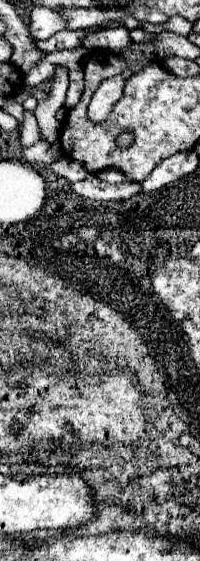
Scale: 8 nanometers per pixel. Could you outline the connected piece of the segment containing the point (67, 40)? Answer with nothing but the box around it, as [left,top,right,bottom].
[34,30,86,52]

